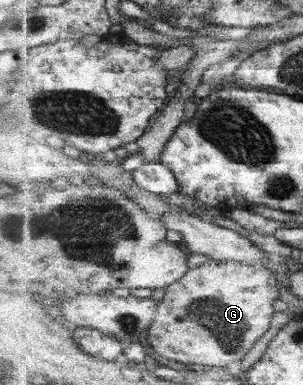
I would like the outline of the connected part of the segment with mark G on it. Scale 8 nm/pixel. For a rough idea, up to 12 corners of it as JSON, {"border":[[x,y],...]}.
{"border":[[210,260],[160,300],[164,358],[228,368],[270,328],[280,281]]}

